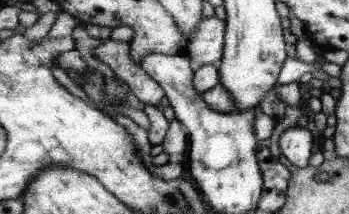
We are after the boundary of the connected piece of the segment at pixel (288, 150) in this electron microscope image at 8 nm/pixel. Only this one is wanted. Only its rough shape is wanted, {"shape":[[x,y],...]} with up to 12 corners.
{"shape":[[304,123],[278,139],[281,154],[298,167],[313,156],[313,133]]}

